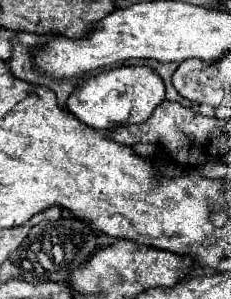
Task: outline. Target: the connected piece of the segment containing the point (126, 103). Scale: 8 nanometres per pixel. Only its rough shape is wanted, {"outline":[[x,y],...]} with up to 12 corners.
{"outline":[[150,67],[84,79],[86,125],[110,131],[146,121],[166,99]]}

